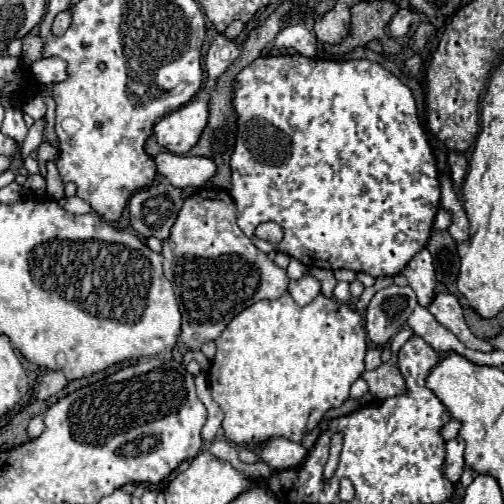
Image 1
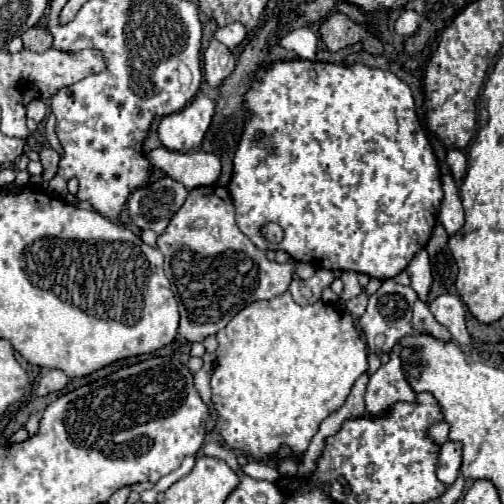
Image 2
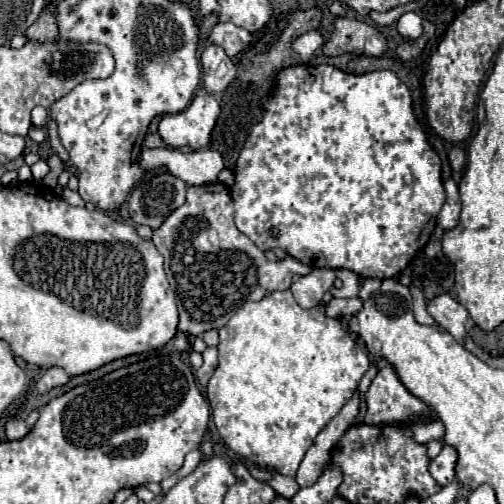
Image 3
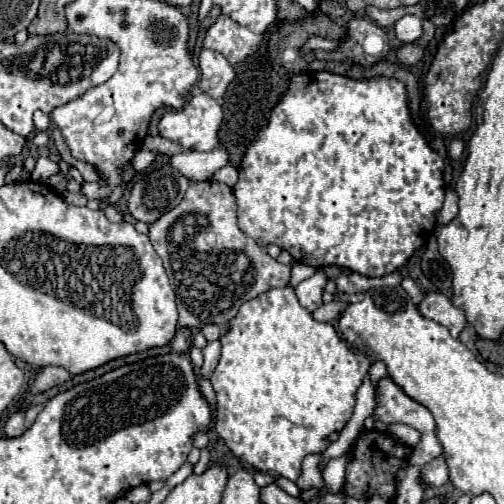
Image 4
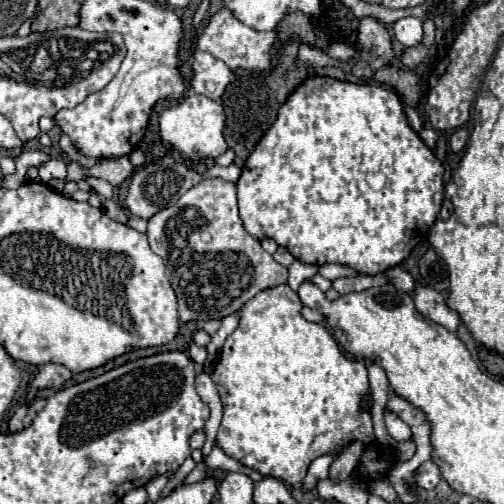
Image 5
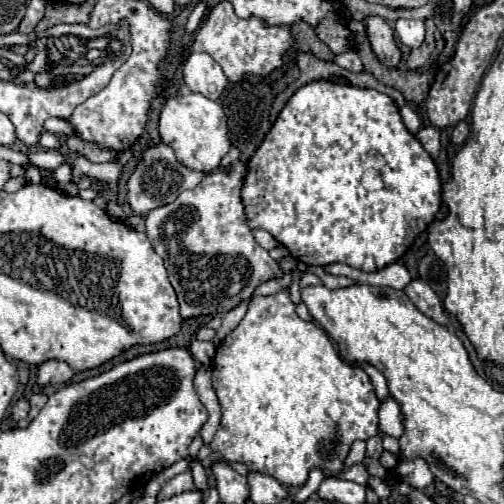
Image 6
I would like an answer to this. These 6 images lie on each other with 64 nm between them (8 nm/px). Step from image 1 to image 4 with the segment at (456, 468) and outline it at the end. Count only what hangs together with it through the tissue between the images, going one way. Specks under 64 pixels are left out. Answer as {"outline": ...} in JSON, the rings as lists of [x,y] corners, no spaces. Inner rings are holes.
{"outline":[[[438,456],[436,460],[428,462],[428,464],[422,468],[422,480],[424,480],[426,484],[430,484],[432,488],[440,488],[442,484],[450,482],[446,458],[444,458],[444,456]]]}

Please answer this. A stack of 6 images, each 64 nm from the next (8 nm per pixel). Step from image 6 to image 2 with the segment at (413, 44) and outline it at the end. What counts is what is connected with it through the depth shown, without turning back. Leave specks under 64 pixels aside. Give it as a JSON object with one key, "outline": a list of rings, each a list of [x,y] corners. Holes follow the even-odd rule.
{"outline":[[[402,10],[396,24],[394,24],[394,30],[400,34],[400,36],[408,36],[408,34],[414,34],[418,30],[418,14],[412,12],[412,10]]]}

